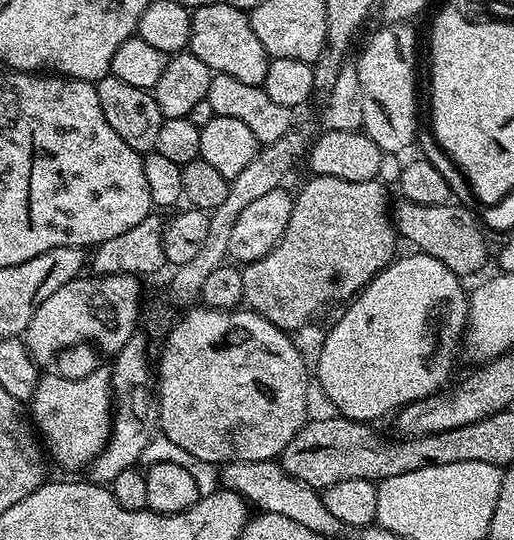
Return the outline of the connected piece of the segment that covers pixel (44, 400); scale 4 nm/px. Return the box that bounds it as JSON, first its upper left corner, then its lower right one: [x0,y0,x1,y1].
[30,368,112,470]

